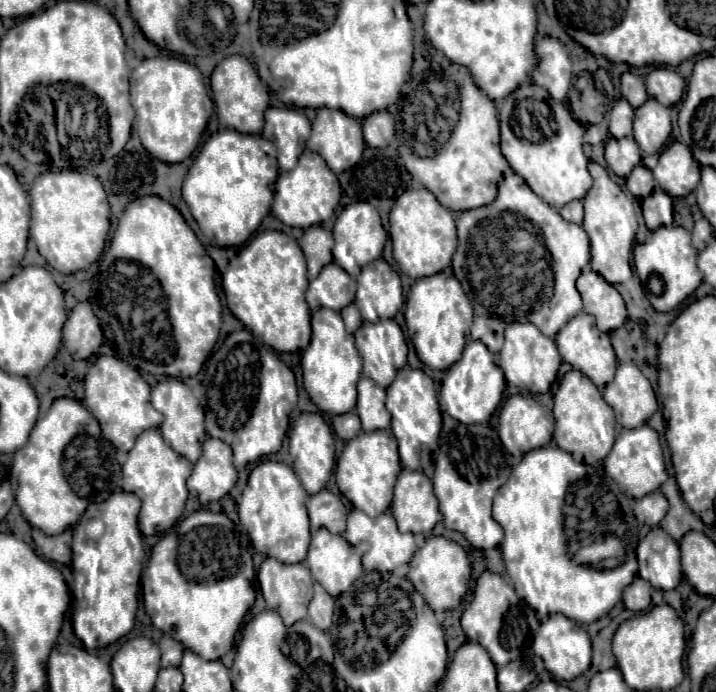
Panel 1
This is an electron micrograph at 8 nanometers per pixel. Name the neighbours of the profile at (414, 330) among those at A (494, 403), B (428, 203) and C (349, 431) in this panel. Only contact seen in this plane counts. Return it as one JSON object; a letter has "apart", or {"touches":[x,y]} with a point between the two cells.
{"A":{"touches":[457,358]},"B":{"touches":[433,274]},"C":"apart"}

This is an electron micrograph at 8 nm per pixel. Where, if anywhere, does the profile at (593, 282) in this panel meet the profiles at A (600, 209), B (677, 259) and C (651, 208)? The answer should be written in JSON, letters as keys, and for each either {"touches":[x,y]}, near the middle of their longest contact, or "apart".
{"A":{"touches":[601,275]},"B":"apart","C":"apart"}

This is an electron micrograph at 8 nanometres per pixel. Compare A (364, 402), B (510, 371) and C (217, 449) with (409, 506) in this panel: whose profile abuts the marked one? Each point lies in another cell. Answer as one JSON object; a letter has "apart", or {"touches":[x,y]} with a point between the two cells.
{"A":"apart","B":"apart","C":"apart"}

